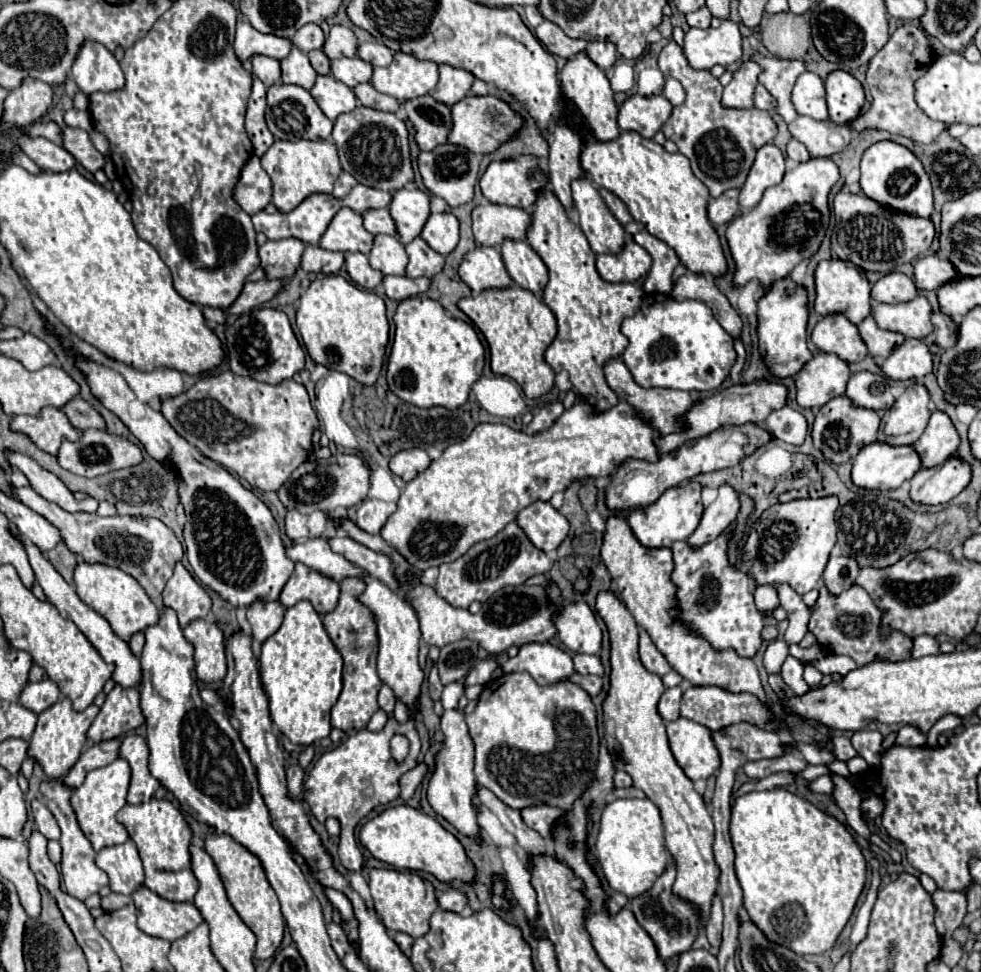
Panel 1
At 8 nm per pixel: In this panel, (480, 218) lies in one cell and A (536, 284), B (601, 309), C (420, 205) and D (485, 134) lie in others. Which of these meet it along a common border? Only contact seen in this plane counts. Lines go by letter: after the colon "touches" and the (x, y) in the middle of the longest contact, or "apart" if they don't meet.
A: touches (511, 238)
B: touches (528, 226)
C: apart
D: apart

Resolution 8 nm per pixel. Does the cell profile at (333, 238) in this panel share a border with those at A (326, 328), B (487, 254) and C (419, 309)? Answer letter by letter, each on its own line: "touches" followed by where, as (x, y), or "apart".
A: apart
B: apart
C: apart

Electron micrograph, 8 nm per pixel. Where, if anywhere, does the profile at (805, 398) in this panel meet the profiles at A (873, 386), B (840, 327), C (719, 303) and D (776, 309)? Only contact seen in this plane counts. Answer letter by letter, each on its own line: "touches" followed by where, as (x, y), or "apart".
A: touches (846, 383)
B: touches (836, 356)
C: apart
D: touches (803, 366)

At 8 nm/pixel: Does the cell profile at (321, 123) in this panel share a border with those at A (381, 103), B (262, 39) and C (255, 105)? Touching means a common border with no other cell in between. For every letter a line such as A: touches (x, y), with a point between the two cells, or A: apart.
A: apart
B: apart
C: touches (265, 118)

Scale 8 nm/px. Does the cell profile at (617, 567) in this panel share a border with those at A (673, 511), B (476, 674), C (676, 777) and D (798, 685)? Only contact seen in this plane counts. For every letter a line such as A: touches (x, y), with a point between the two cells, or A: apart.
A: touches (638, 540)
B: apart
C: touches (628, 610)
D: apart

